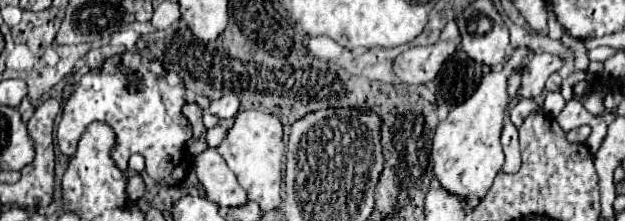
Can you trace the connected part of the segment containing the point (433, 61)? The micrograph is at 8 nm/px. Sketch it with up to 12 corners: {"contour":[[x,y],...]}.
{"contour":[[457,20],[435,44],[409,48],[393,62],[405,84],[431,82],[461,38]]}

